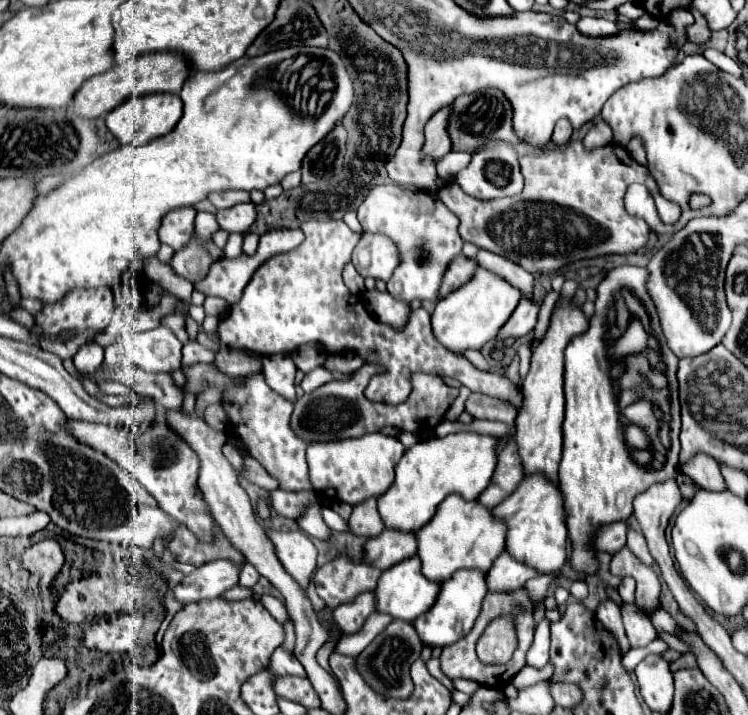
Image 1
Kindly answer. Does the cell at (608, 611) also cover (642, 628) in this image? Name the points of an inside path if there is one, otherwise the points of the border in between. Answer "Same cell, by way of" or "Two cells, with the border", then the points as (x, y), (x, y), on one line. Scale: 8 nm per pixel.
Two cells, with the border (621, 607), (621, 616), (623, 619), (625, 632), (628, 636), (631, 647)

